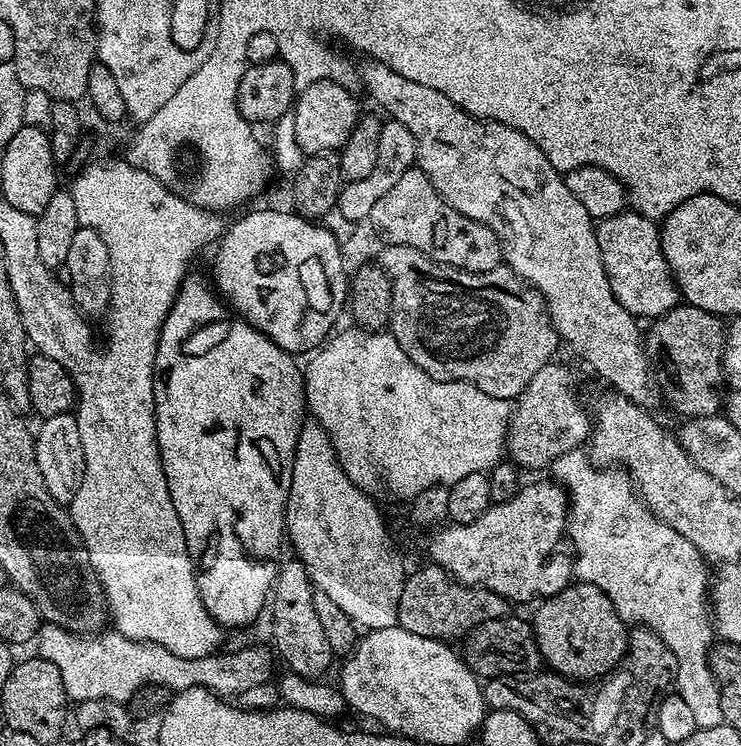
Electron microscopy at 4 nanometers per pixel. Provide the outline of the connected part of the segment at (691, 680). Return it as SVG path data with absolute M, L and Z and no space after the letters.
M577 450L562 454L550 465L551 475L554 477L555 483L563 486L568 493L568 522L566 525L567 539L572 539L572 548L576 551L576 556L572 560L572 570L575 579L582 584L590 586L598 586L598 590L602 590L606 594L606 598L610 598L610 602L614 606L614 610L628 626L643 626L650 629L651 632L657 632L662 638L662 642L666 642L674 654L676 664L676 679L674 686L676 692L689 705L692 715L698 728L714 727L723 723L721 714L721 696L720 688L717 686L716 678L711 670L710 651L714 642L714 624L711 619L710 611L710 572L708 576L709 565L706 563L700 551L696 549L690 542L686 542L686 538L682 538L682 534L678 534L678 530L674 530L666 522L662 522L651 510L640 501L640 497L636 495L636 490L632 486L632 480L628 473L623 470L617 470L612 466L597 466L592 463L587 451Z

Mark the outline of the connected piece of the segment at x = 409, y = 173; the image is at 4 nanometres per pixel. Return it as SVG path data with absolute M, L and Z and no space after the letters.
M418 166L406 170L398 182L374 205L371 220L385 245L414 246L414 250L427 254L435 264L447 264L462 272L485 272L501 267L500 240L485 224L458 214L434 190L423 170Z

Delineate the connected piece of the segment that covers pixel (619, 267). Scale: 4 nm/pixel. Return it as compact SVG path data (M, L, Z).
M625 210L617 216L608 216L599 221L596 224L596 237L610 290L630 315L659 318L681 303L682 297L676 289L676 281L672 279L672 272L666 266L662 254L657 221L647 220L635 210Z

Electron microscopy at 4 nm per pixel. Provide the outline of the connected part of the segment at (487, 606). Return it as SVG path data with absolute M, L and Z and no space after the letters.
M439 566L427 567L418 569L413 576L411 573L405 579L402 598L398 602L397 625L410 630L410 634L422 634L422 638L456 642L473 632L482 622L503 620L509 615L509 601L503 600L498 594L453 580Z

